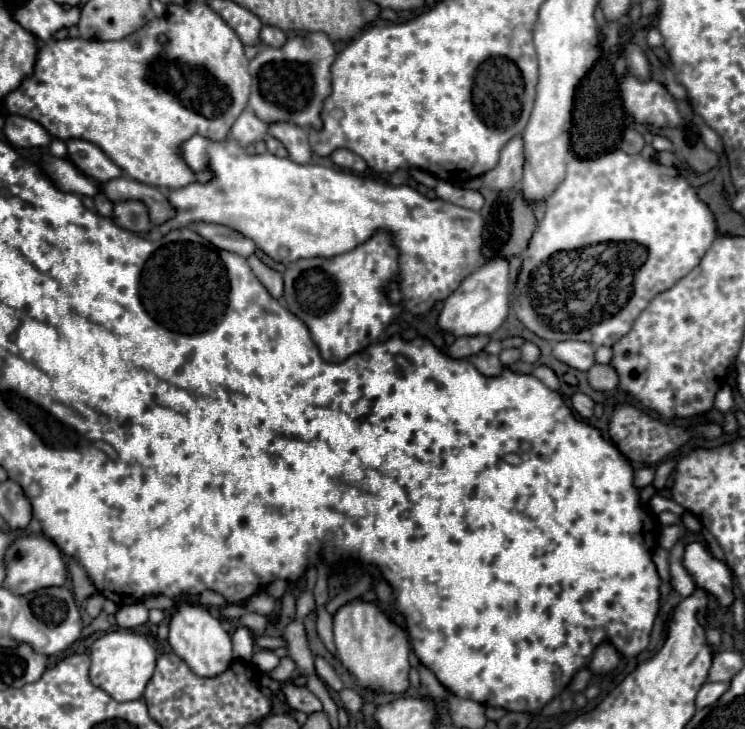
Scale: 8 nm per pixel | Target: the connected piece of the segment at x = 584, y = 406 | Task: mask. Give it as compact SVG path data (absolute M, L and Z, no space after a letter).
M576 392L572 398L572 408L582 416L582 418L590 418L594 412L594 400L582 392Z

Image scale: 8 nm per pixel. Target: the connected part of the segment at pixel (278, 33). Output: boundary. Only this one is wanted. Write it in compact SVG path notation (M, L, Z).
M264 26L262 32L260 32L260 38L262 38L262 42L264 42L266 46L284 46L284 42L286 42L288 36L286 36L282 30L278 30L278 28Z

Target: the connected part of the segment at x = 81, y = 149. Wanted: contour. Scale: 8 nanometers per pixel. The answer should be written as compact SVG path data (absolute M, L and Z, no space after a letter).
M68 140L66 146L70 162L74 162L86 176L98 182L108 182L122 176L122 170L96 144L88 140Z

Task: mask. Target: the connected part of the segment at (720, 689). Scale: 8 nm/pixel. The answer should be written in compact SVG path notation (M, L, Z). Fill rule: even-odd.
M706 682L698 696L696 696L696 708L704 708L704 706L710 706L712 702L716 702L728 688L728 682Z

